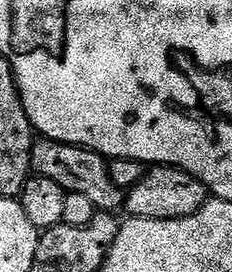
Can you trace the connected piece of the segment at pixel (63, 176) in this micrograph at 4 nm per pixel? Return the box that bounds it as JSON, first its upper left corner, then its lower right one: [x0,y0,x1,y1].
[31,137,125,212]

